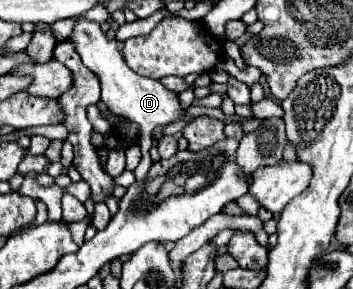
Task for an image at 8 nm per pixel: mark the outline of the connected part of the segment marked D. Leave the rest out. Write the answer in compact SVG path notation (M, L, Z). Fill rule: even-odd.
M79 21L69 37L75 43L75 49L83 61L85 67L89 67L101 81L101 101L115 113L123 115L131 123L139 127L140 138L138 144L142 158L134 170L136 181L146 181L147 173L153 164L149 151L152 147L152 133L159 125L171 125L171 123L183 123L185 121L185 107L179 101L179 95L165 89L159 81L135 75L125 59L121 57L121 51L117 47L117 41L109 41L105 33L101 31L99 23L91 21Z

